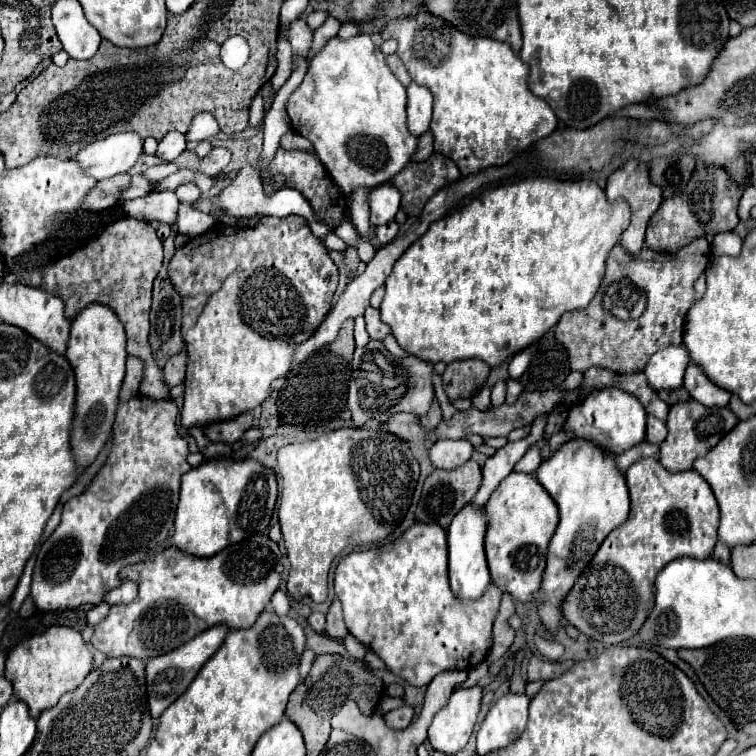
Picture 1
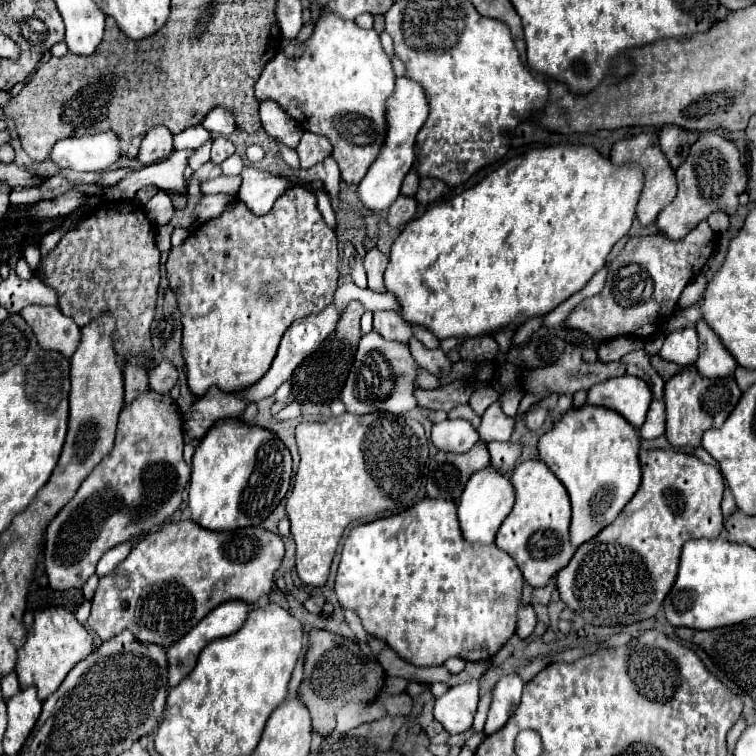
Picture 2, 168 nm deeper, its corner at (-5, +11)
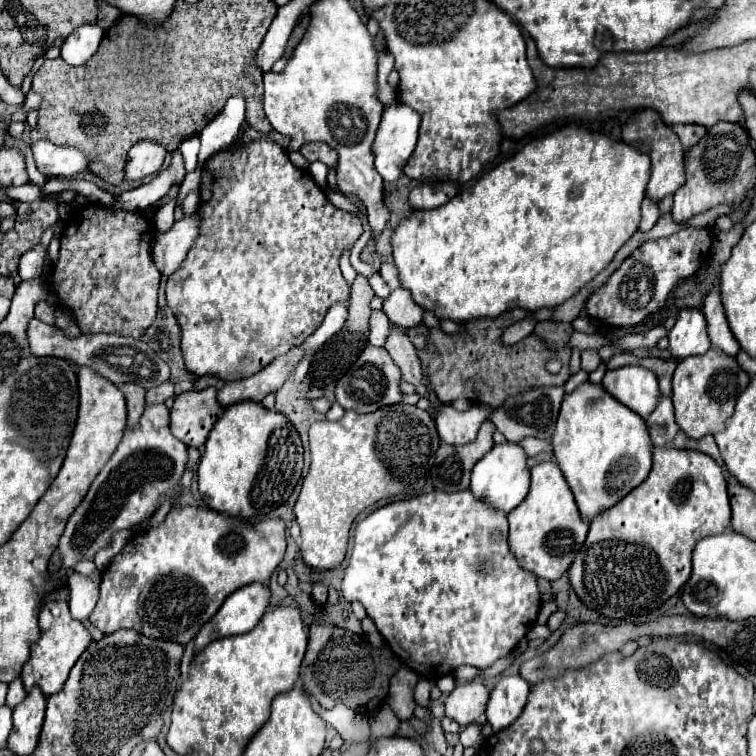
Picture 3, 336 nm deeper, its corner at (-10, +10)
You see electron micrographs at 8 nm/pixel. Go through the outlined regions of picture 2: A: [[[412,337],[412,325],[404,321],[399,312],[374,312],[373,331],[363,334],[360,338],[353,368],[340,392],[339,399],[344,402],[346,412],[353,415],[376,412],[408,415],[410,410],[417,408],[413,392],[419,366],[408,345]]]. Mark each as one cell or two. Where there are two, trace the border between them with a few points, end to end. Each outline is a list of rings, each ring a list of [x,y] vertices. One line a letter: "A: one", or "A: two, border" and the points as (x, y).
A: two, border (373, 330), (375, 329), (387, 339), (398, 340), (407, 344)

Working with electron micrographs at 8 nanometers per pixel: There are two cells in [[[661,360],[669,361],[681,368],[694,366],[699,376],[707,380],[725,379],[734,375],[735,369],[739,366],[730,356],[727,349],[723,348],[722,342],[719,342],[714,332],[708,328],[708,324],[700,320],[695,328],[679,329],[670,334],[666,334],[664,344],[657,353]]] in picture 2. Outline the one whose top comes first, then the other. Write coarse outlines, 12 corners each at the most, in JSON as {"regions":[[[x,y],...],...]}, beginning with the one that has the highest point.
{"regions":[[[708,324],[695,328],[693,366],[707,380],[733,376],[739,366]],[[696,328],[666,334],[657,354],[681,368],[699,354]]]}

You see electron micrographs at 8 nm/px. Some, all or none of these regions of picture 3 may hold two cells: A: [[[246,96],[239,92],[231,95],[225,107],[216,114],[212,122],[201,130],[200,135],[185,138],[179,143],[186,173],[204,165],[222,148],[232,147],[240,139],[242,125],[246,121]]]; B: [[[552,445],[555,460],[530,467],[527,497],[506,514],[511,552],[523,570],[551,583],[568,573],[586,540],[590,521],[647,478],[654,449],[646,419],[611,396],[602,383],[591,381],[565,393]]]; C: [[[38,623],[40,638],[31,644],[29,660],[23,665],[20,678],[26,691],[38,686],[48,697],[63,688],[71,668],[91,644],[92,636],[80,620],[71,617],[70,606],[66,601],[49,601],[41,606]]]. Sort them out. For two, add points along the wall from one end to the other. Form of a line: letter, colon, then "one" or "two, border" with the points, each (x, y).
A: two, border (198, 136), (197, 164), (199, 166)
B: two, border (555, 460), (572, 491), (578, 510), (589, 521)
C: one

